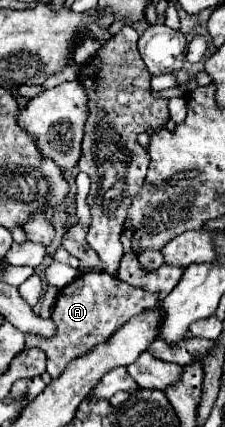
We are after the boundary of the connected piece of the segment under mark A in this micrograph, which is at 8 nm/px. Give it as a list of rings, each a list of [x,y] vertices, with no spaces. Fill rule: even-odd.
[[[103,272],[81,274],[73,284],[65,286],[57,294],[57,302],[55,302],[53,316],[51,316],[51,320],[57,324],[57,334],[53,338],[37,338],[37,336],[27,334],[25,350],[29,350],[31,346],[43,346],[47,354],[47,362],[55,364],[55,378],[57,378],[73,358],[109,340],[113,330],[121,328],[131,316],[141,314],[147,308],[153,308],[157,304],[157,298],[159,296],[153,292],[133,288]]]

